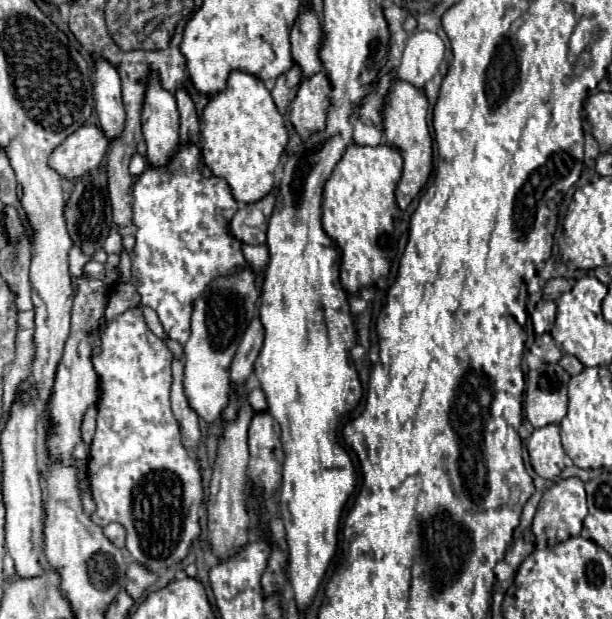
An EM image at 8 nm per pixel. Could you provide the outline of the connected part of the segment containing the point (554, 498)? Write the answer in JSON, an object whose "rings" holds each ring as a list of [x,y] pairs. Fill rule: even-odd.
{"rings":[[[566,478],[558,480],[552,488],[544,492],[544,498],[540,500],[538,512],[534,516],[534,534],[536,534],[536,546],[542,548],[542,532],[546,533],[549,546],[566,541],[571,536],[578,536],[582,530],[582,520],[588,514],[586,506],[586,491],[584,482],[580,478]]]}

